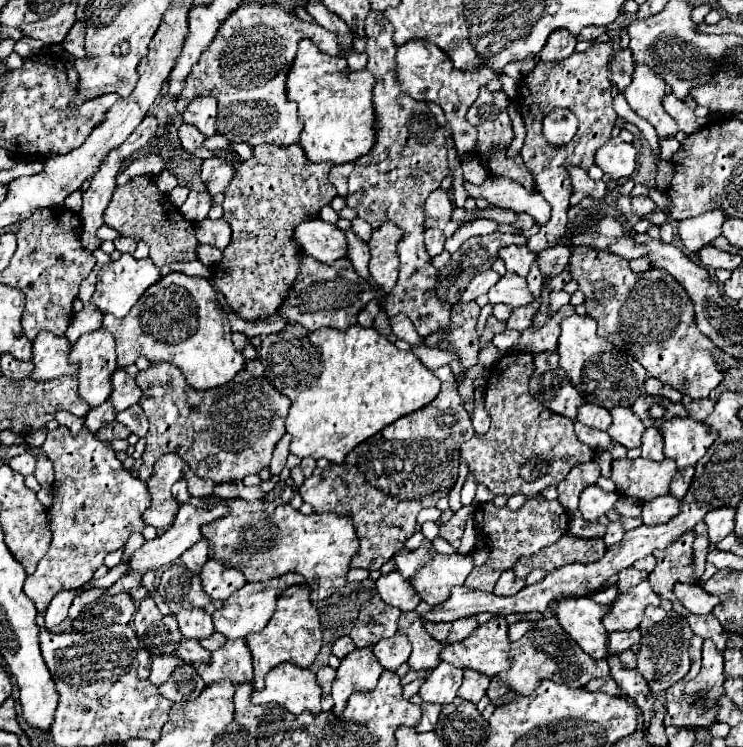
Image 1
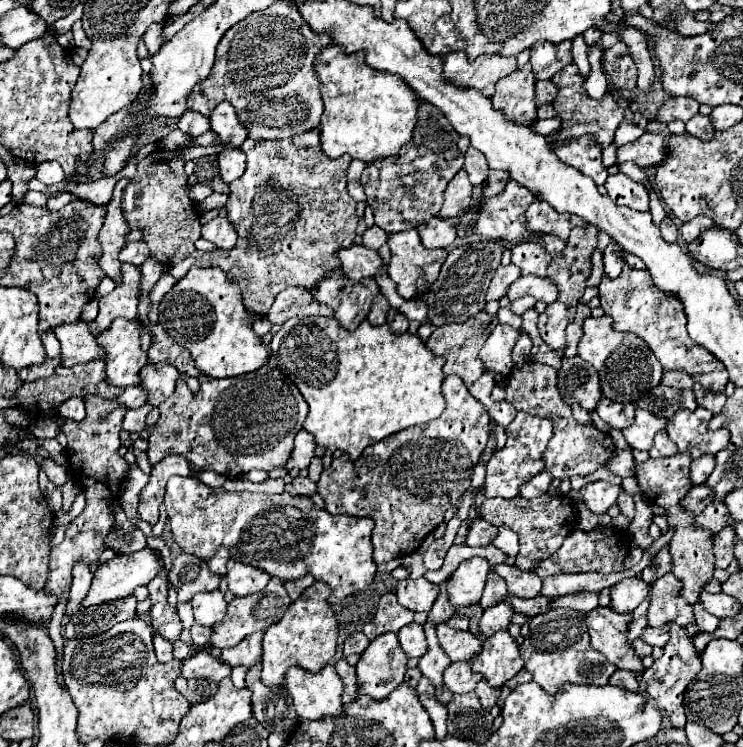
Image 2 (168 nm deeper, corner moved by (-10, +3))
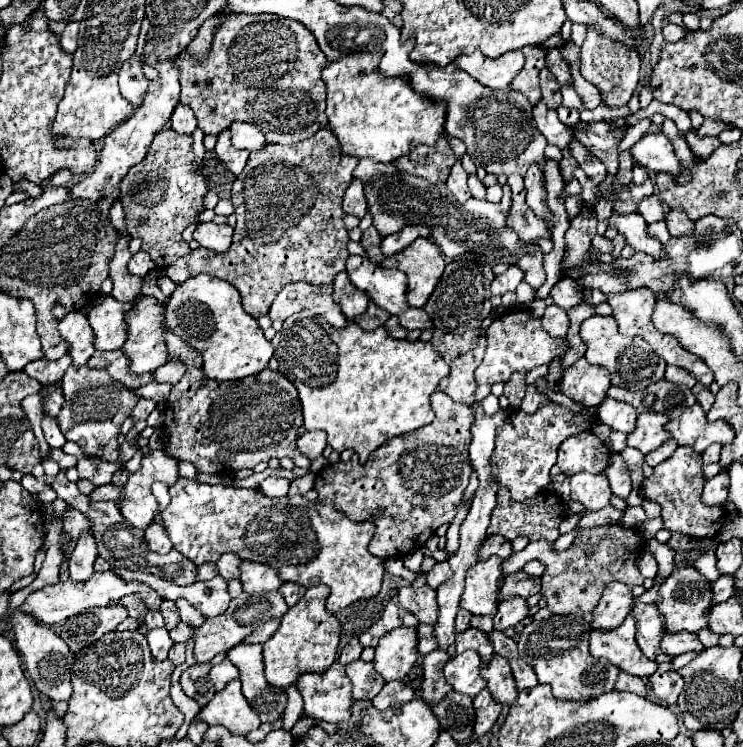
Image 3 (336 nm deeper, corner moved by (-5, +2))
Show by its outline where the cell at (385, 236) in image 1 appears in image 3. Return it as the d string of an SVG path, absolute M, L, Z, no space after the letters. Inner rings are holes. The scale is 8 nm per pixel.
M417 238L403 252L399 252L391 258L385 258L381 266L403 270L409 278L407 302L411 306L423 308L423 304L429 300L431 292L435 290L435 284L443 276L445 258L431 240Z

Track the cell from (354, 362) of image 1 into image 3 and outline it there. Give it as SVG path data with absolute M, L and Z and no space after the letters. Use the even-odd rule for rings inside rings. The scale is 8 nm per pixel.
M289 316L283 322L283 328L273 336L271 344L275 348L275 358L279 360L279 372L283 372L299 392L305 430L323 428L333 450L343 452L351 448L361 456L363 464L367 462L369 454L389 438L409 434L421 426L431 424L435 414L431 410L429 396L449 372L449 364L427 342L395 340L385 332L383 326L367 332L357 322L347 322L345 328L335 328L331 332L331 324L327 324L323 316Z

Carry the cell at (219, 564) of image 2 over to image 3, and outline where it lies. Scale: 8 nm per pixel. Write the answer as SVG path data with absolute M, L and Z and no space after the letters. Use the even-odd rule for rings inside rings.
M223 554L217 562L217 568L219 568L219 574L225 578L225 580L231 580L231 578L239 578L239 564L241 564L241 558L235 556L235 554Z

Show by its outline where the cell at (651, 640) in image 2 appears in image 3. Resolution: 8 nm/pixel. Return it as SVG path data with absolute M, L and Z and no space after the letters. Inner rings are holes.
M667 632L661 640L661 648L669 656L679 656L679 654L685 654L685 652L703 652L705 650L699 636L691 634L691 632L677 632L677 634Z

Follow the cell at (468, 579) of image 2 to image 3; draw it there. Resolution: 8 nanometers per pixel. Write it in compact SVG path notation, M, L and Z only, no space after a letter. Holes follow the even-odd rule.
M491 556L489 560L479 560L467 572L461 608L479 616L495 616L499 604L499 580L503 578L501 564L503 560L499 556Z

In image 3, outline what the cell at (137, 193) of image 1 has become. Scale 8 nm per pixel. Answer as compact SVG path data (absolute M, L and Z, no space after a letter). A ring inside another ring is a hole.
M173 128L161 130L147 154L147 158L133 166L121 182L121 204L127 218L127 230L131 238L143 242L143 250L151 254L157 268L171 266L177 258L191 252L189 244L181 238L181 232L195 224L205 210L203 198L207 194L207 182L203 174L193 168L193 138L177 134Z

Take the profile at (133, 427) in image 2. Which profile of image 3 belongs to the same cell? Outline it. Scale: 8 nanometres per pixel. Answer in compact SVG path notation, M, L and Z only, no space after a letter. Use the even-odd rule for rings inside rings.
M139 398L139 402L137 402L137 406L133 408L133 418L137 418L137 420L145 420L153 410L155 410L155 406L157 406L157 402L153 402L153 400L149 400L149 398Z

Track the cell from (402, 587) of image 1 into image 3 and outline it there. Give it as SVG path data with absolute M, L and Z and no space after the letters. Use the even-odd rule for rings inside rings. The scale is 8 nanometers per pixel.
M407 586L407 588L399 590L397 600L407 612L415 614L421 624L435 624L437 614L439 614L439 606L437 606L433 588L429 588L429 586L423 586L423 588Z

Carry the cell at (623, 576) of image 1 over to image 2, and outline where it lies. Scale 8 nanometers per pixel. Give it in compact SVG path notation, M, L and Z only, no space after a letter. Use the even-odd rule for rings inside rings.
M640 577L622 579L612 587L610 607L618 613L632 613L648 597L648 591L650 591L650 583L646 583Z

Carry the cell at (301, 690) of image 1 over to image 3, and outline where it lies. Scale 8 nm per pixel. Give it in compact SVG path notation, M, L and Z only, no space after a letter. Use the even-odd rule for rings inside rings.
M335 662L327 672L323 674L303 674L297 680L297 688L305 700L305 716L313 720L325 720L325 722L345 722L351 718L351 680L345 674L345 666Z

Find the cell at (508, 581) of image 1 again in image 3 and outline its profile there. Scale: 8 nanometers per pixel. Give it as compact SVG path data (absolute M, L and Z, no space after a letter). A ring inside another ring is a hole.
M513 574L511 578L505 580L505 584L501 586L499 596L511 598L511 596L521 596L521 598L529 598L531 594L537 594L541 590L541 580L533 578L529 574Z

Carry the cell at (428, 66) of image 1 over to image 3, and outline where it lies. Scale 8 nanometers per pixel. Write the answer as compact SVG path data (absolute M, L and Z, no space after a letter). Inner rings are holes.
M479 50L473 52L471 56L461 56L455 60L455 64L471 74L477 82L485 84L487 88L493 90L503 90L511 84L511 78L515 78L525 64L525 56L521 50L511 50L497 60L485 58Z

